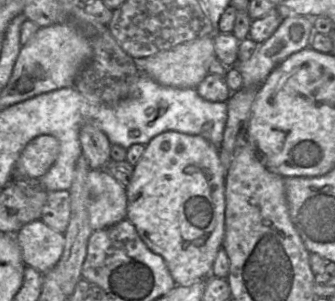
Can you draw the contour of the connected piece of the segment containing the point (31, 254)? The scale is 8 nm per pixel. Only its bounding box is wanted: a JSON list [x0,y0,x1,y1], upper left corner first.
[16,219,65,273]

